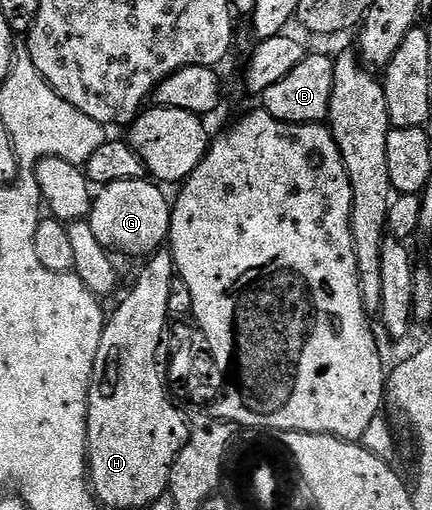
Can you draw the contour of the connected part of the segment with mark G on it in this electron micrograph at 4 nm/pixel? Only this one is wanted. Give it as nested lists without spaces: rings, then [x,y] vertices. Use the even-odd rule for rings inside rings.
[[[151,180],[118,182],[102,187],[103,194],[94,199],[91,207],[90,224],[97,240],[108,252],[120,250],[123,254],[143,254],[150,256],[168,241],[171,233],[172,203]]]

